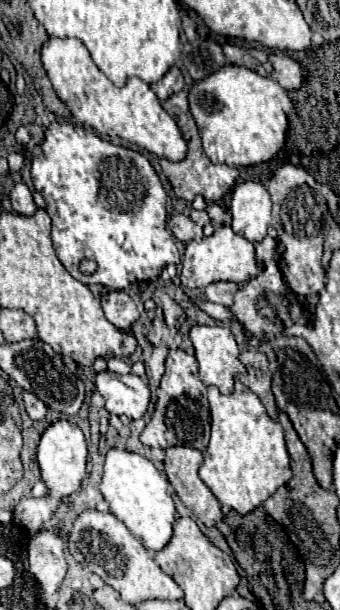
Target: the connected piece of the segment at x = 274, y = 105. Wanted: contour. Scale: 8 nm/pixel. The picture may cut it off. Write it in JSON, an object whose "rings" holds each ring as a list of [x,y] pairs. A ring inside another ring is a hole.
{"rings":[[[226,64],[204,80],[196,80],[188,90],[190,114],[194,116],[206,156],[214,164],[250,166],[270,160],[286,141],[288,114],[294,110],[286,90],[270,76],[260,76],[250,68]]]}

